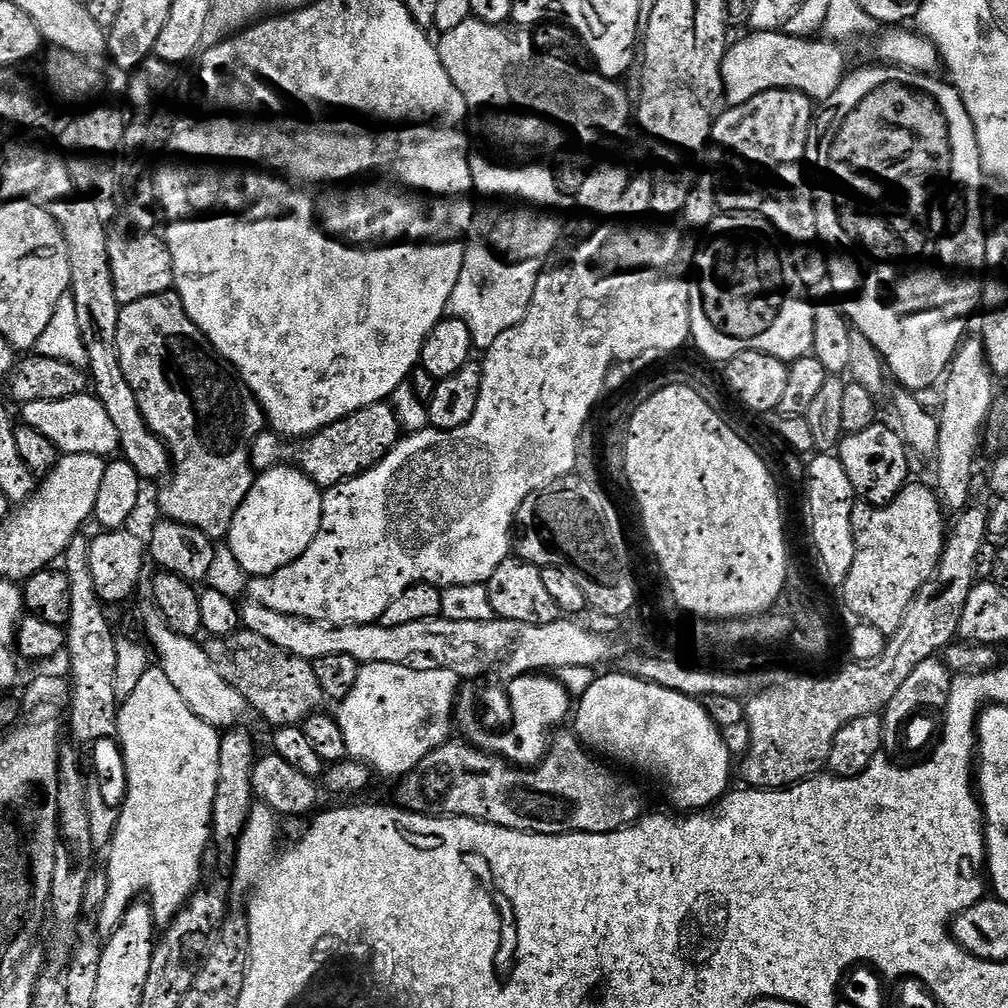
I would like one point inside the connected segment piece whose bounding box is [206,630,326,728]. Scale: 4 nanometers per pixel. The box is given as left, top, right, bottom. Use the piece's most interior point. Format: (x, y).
(282, 688)

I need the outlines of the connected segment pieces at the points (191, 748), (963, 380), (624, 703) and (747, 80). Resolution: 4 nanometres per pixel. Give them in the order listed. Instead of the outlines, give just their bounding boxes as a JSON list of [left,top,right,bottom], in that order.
[[98,666,221,934],[936,337,996,513],[574,670,734,814],[724,30,849,106]]

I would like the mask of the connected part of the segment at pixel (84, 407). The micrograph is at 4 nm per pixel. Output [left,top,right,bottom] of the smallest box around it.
[22,394,120,458]

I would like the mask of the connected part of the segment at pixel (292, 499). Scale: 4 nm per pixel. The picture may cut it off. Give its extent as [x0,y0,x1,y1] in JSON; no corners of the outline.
[226,466,324,577]

